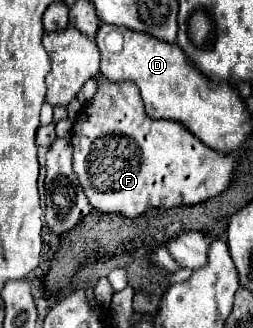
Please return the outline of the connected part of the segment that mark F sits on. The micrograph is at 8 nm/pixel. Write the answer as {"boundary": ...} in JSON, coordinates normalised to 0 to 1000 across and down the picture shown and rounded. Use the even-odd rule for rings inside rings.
{"boundary":[[[399,223],[375,229],[375,241],[383,241],[383,277],[360,314],[320,332],[281,412],[289,521],[304,527],[312,558],[360,631],[407,649],[542,662],[605,631],[676,637],[708,625],[771,625],[787,613],[866,595],[905,564],[937,491],[929,466],[866,466],[826,454],[700,369],[581,357],[534,253],[423,247]]]}

